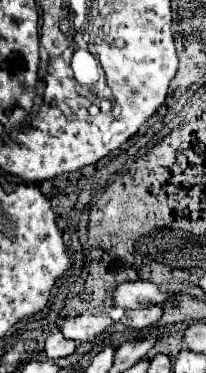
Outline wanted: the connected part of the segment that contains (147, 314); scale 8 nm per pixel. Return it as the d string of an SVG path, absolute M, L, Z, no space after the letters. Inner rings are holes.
M159 305L133 309L133 311L125 311L125 315L121 317L121 323L131 329L145 329L145 327L155 325L159 321L161 313L163 313L163 309Z

